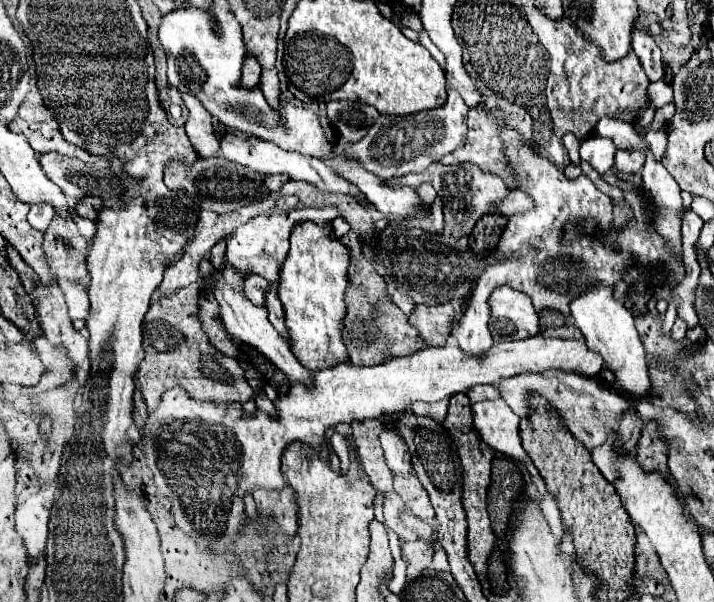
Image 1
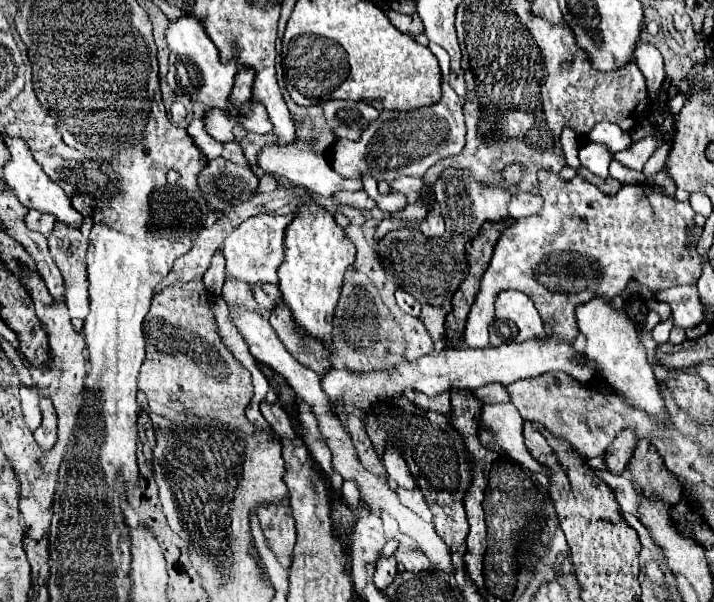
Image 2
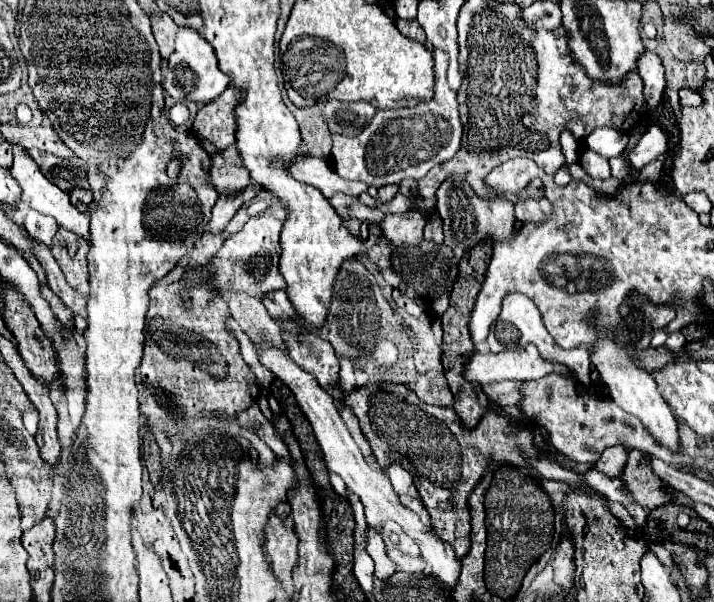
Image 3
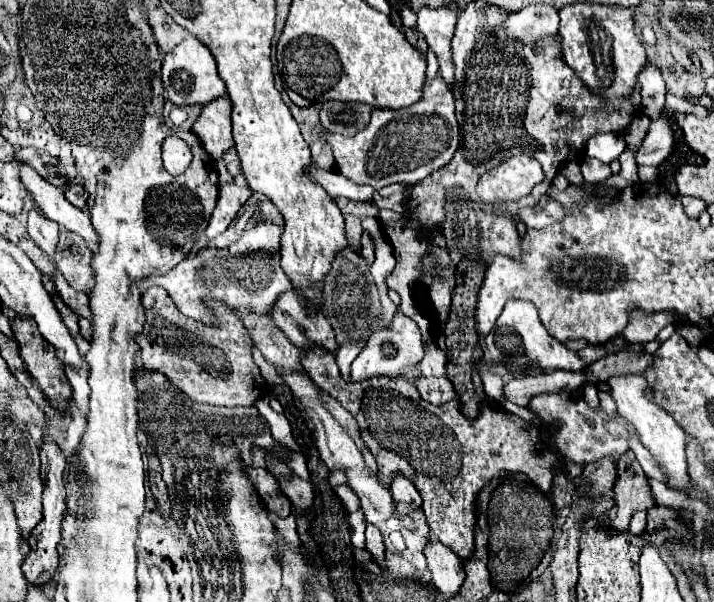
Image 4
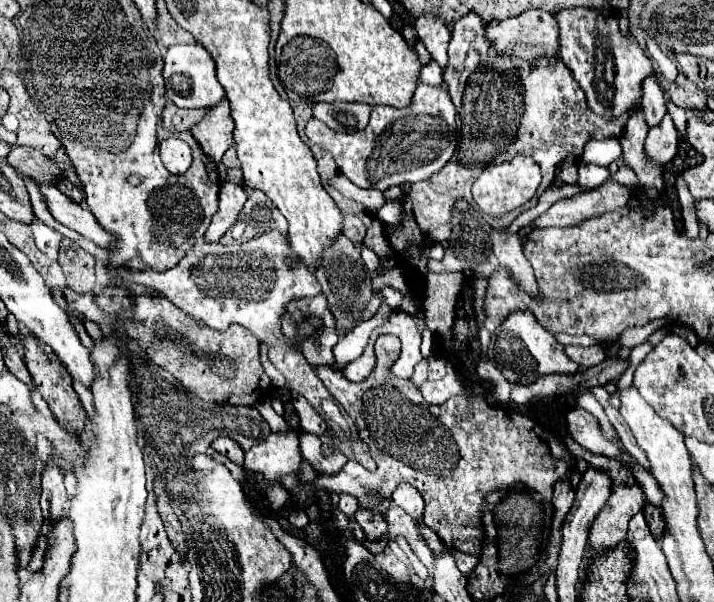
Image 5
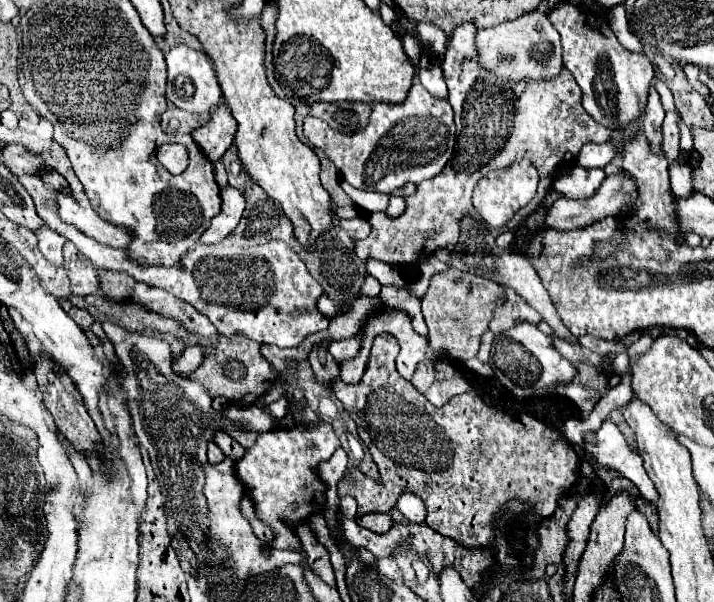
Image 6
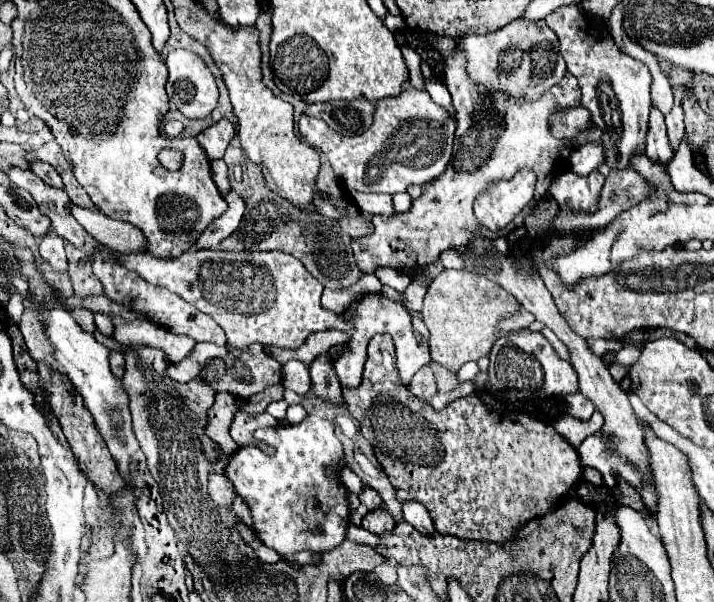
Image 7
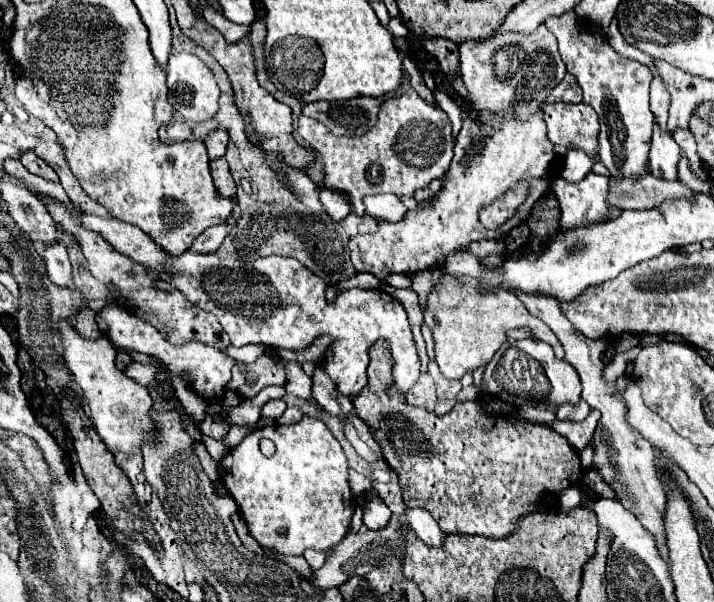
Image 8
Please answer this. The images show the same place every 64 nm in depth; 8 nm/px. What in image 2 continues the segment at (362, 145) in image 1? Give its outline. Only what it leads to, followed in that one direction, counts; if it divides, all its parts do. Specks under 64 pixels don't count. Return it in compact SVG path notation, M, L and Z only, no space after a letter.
M430 44L428 48L438 58L442 70L442 98L432 106L408 112L390 112L390 110L380 112L380 116L362 132L360 140L338 138L332 148L334 152L332 166L342 178L372 176L374 180L378 182L384 180L388 184L402 176L422 178L424 172L430 166L434 166L438 160L454 156L464 148L466 128L462 116L462 100L448 86L450 58L438 44Z

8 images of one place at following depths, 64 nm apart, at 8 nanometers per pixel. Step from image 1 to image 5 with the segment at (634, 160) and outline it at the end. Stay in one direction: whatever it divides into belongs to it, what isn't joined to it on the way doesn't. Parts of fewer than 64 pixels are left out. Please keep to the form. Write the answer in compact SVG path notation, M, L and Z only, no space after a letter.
M666 114L658 126L650 128L648 138L646 138L646 152L648 152L648 158L652 158L660 164L668 164L676 156L678 130L676 130L670 114Z

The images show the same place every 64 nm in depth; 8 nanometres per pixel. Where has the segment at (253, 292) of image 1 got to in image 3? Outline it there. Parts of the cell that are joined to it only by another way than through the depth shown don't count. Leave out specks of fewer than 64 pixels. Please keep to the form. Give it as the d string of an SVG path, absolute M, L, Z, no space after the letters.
M284 290L270 292L262 302L274 320L296 320L296 310L292 308L292 304L288 304L288 294Z

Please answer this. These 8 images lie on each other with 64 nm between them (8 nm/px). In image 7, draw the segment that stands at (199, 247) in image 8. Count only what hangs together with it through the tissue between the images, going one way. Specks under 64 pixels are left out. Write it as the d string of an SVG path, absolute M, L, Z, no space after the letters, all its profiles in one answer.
M230 190L224 196L224 200L228 202L228 210L218 220L214 220L206 228L204 234L200 234L196 238L196 242L194 242L196 248L200 248L200 250L210 250L210 248L216 250L220 246L220 242L224 238L228 238L238 228L238 222L240 222L242 214L244 214L244 200L234 190Z

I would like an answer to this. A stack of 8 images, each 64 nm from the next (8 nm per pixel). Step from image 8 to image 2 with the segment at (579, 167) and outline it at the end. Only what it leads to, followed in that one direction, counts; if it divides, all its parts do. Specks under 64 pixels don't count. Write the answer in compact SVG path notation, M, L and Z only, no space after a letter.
M600 122L600 124L596 124L596 128L590 132L588 140L596 142L596 144L604 144L608 148L608 152L612 152L612 154L616 154L620 150L626 150L632 144L630 134L624 132L624 130L620 130L612 122Z

